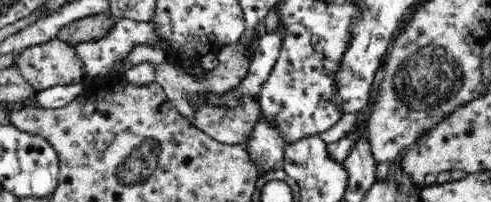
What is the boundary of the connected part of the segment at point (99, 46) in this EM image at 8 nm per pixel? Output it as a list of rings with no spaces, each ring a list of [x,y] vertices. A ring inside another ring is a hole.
[[[123,18],[118,19],[113,28],[107,32],[107,36],[99,38],[99,40],[91,40],[91,42],[81,42],[81,44],[75,44],[73,48],[77,51],[77,54],[82,58],[84,65],[87,68],[87,74],[89,79],[107,77],[107,73],[114,64],[121,63],[121,61],[127,58],[127,55],[133,46],[151,46],[153,48],[163,48],[163,39],[159,37],[153,21],[149,22],[137,22],[131,19]]]

